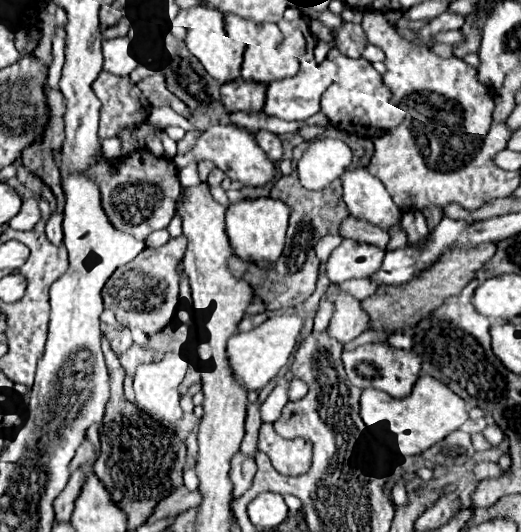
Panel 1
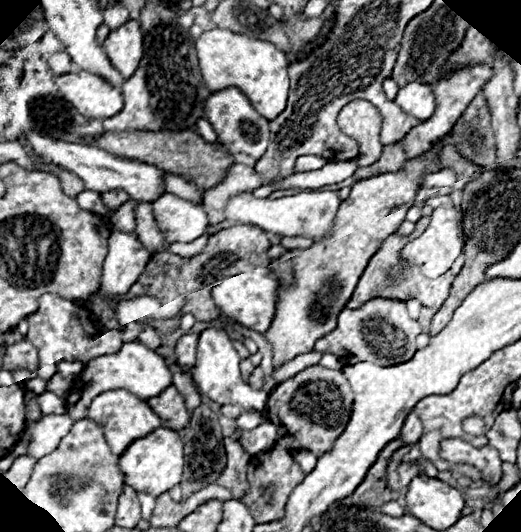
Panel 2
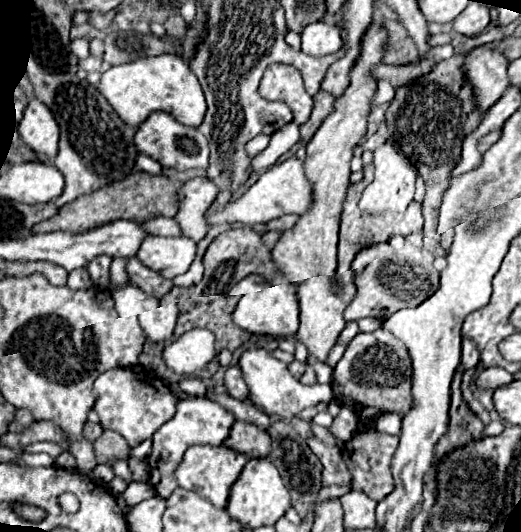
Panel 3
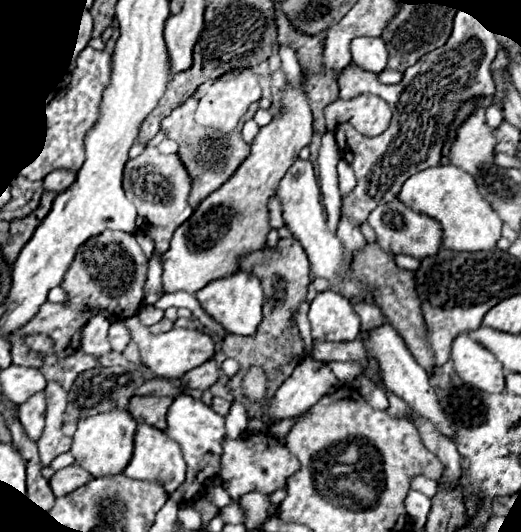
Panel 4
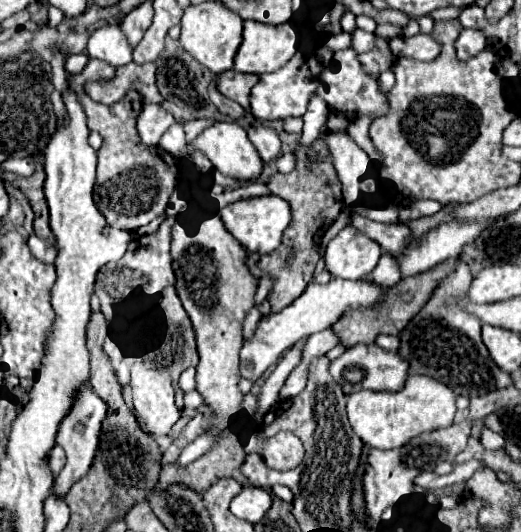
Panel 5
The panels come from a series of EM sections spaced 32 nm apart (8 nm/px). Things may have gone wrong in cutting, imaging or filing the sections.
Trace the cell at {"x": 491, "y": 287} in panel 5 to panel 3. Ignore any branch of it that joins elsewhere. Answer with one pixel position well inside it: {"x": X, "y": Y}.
{"x": 30, "y": 181}

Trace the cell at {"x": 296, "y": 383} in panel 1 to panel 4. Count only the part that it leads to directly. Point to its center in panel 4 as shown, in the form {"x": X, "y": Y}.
{"x": 347, "y": 181}

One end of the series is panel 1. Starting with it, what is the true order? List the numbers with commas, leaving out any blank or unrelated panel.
1, 3, 2, 4, 5

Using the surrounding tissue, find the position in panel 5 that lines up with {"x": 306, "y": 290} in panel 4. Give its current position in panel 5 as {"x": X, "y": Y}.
{"x": 313, "y": 268}

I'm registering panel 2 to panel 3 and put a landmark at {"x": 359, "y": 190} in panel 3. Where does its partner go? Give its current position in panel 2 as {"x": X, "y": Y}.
{"x": 404, "y": 240}

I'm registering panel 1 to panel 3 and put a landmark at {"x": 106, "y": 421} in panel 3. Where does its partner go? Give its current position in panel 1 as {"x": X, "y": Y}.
{"x": 365, "y": 67}

